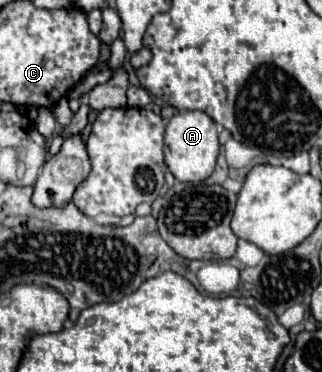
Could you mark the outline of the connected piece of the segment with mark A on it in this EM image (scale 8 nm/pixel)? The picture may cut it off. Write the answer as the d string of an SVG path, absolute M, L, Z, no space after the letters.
M190 110L186 114L176 114L176 116L172 116L172 120L166 126L164 146L166 146L164 148L166 166L174 174L176 180L192 182L192 184L204 182L214 170L218 150L220 150L216 124L206 112L200 112L200 110Z

